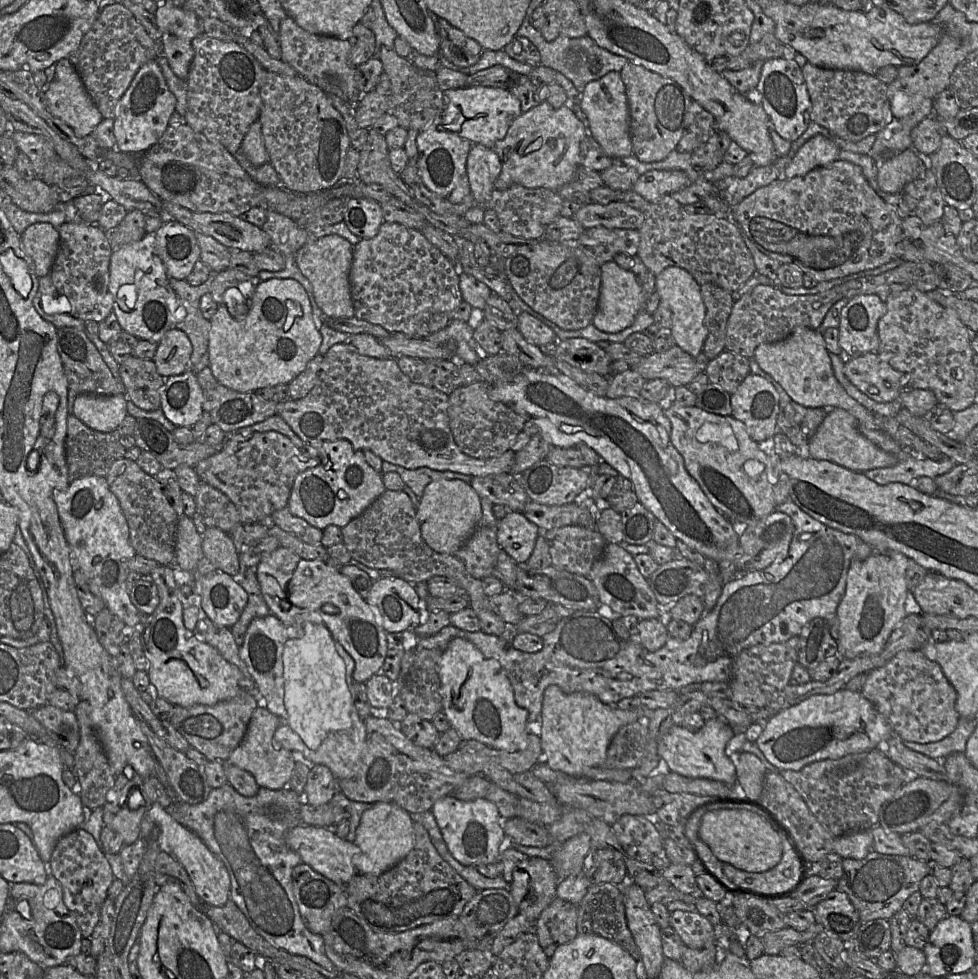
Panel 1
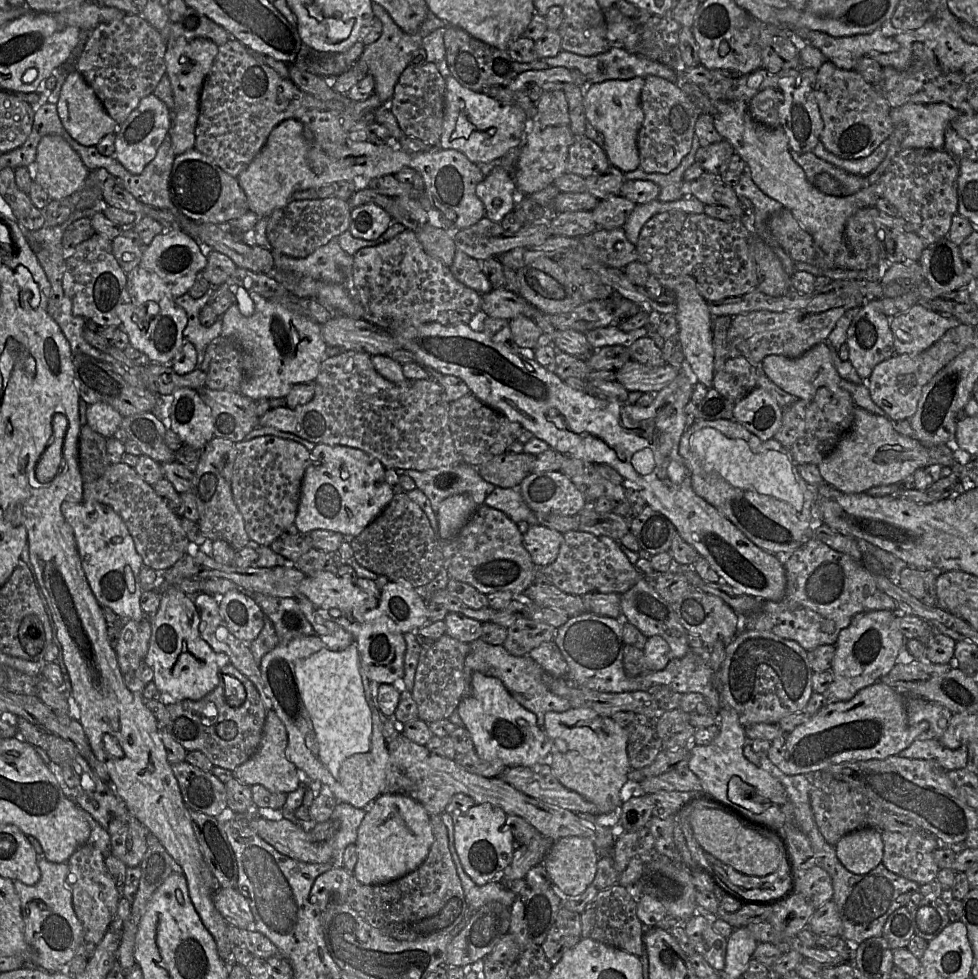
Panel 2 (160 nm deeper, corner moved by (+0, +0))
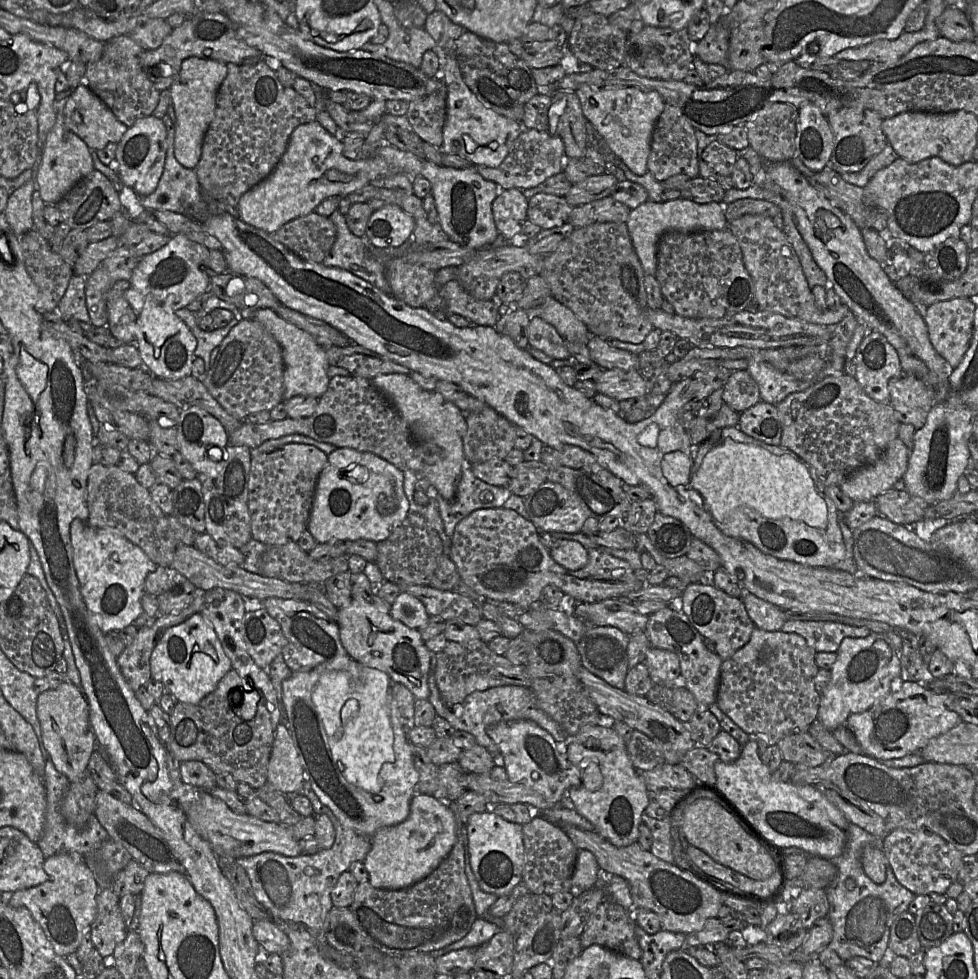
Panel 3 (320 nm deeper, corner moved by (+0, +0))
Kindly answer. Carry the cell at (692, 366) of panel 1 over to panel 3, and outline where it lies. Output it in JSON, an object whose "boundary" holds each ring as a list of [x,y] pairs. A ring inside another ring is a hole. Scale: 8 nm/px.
{"boundary":[[[606,369],[595,380],[597,393],[617,401],[638,399],[648,395],[646,381],[638,369]]]}

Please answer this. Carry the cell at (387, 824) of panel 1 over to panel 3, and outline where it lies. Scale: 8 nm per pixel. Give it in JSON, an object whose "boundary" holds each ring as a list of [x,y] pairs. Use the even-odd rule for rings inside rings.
{"boundary":[[[416,793],[411,800],[409,816],[403,822],[401,822],[397,825],[394,825],[394,826],[382,828],[382,829],[378,830],[371,837],[371,849],[368,852],[366,858],[364,859],[363,864],[369,874],[368,882],[374,888],[388,889],[388,890],[398,890],[398,889],[407,888],[407,887],[423,880],[427,876],[429,876],[438,867],[438,865],[451,852],[452,848],[458,841],[458,825],[457,825],[456,817],[455,817],[453,811],[449,807],[450,803],[451,802],[447,802],[447,803],[441,802],[441,800],[435,798],[431,794]]]}

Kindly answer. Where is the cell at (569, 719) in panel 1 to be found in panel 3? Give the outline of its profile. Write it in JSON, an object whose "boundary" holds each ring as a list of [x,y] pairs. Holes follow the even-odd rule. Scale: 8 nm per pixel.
{"boundary":[[[588,725],[583,727],[576,735],[568,737],[567,743],[565,745],[565,753],[571,766],[579,767],[581,770],[581,784],[579,786],[570,787],[567,791],[566,798],[572,803],[575,810],[589,822],[591,822],[595,831],[602,837],[610,841],[613,845],[617,847],[626,847],[633,843],[638,843],[639,837],[639,826],[643,822],[643,816],[645,814],[645,809],[649,803],[648,789],[645,782],[640,774],[631,763],[631,759],[627,750],[627,743],[616,733],[612,727],[600,726],[600,725]]]}

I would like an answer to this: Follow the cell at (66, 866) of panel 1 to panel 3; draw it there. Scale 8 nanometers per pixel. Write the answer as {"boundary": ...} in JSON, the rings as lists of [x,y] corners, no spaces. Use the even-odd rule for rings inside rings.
{"boundary":[[[99,888],[96,895],[97,913],[89,932],[94,948],[104,958],[110,958],[117,944],[127,934],[127,927],[120,912],[119,897],[112,888]]]}

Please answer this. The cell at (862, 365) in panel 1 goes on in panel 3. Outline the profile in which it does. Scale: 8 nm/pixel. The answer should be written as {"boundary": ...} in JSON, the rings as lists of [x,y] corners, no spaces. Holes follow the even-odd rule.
{"boundary":[[[903,374],[889,381],[889,404],[897,420],[911,424],[915,429],[924,426],[927,416],[934,405],[931,391],[913,375]]]}

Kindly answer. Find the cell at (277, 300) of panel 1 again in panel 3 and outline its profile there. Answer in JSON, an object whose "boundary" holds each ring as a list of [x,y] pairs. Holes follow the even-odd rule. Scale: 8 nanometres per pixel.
{"boundary":[[[269,308],[255,310],[250,319],[260,323],[279,343],[284,361],[283,400],[296,395],[310,395],[319,399],[328,389],[330,378],[327,369],[330,366],[324,348],[316,343],[307,332],[285,321]]]}

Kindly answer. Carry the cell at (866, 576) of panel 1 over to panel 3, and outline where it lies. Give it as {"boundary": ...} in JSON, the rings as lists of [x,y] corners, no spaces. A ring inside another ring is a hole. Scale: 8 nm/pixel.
{"boundary":[[[871,632],[863,638],[844,638],[832,666],[831,679],[821,694],[818,719],[829,731],[845,726],[847,719],[865,712],[885,699],[902,684],[901,662],[887,636]]]}

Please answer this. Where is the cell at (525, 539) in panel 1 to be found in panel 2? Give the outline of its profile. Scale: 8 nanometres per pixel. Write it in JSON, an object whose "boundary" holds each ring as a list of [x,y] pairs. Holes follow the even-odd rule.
{"boundary":[[[541,524],[530,525],[523,534],[523,546],[539,568],[556,560],[562,541],[563,534]]]}

